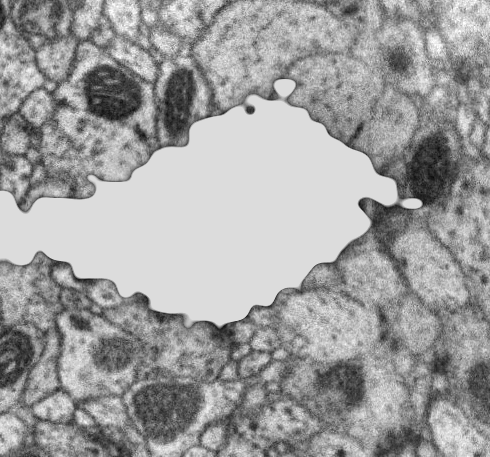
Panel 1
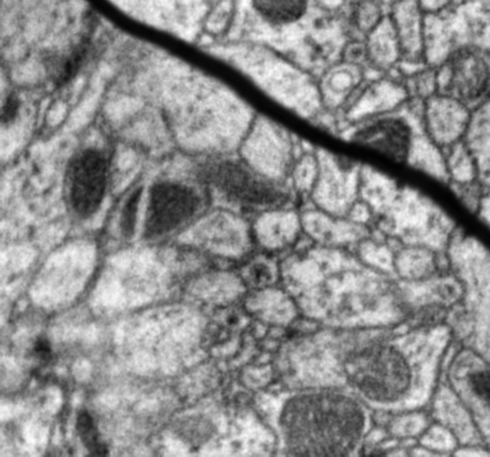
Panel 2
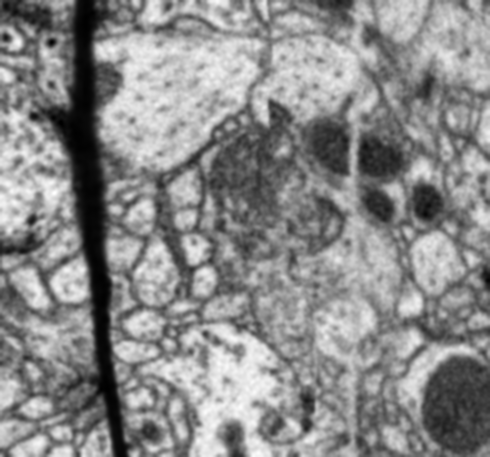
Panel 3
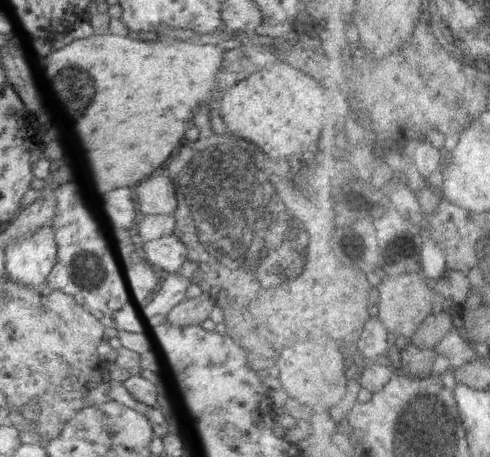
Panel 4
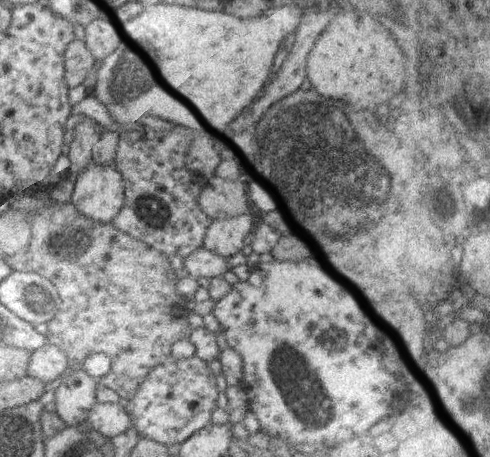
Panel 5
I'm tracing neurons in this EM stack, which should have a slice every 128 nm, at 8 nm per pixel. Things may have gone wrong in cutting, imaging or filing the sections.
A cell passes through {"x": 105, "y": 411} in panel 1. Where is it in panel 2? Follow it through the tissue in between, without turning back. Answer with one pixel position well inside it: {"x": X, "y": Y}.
{"x": 413, "y": 424}

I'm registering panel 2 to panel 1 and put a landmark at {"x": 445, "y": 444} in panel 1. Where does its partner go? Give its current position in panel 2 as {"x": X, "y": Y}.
{"x": 38, "y": 444}

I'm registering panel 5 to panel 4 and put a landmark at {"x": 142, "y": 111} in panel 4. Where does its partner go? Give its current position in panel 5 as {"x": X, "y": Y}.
{"x": 234, "y": 64}

